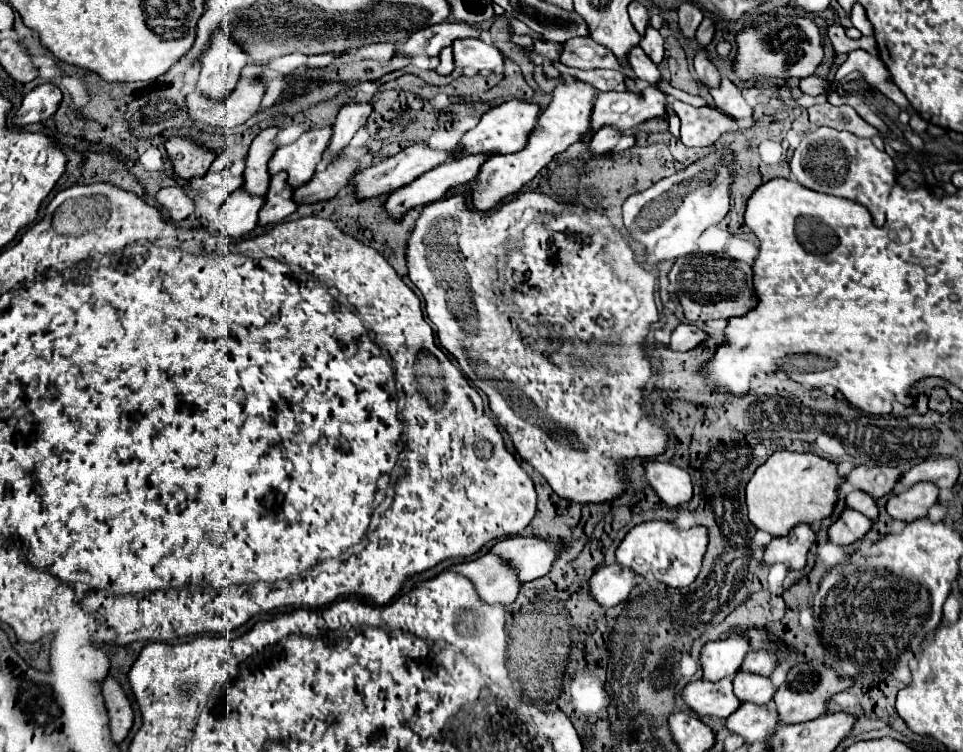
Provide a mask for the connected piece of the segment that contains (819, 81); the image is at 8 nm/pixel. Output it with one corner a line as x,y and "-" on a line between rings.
807,77
807,79
803,79
801,81
801,91
803,93
807,93
807,95
819,95
819,93
823,93
825,91
825,87
827,87
827,79
823,79
823,77

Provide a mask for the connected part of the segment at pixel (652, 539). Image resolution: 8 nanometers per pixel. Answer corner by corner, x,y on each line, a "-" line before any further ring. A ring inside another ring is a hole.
649,521
635,525
625,535
625,539
615,551
615,561
641,577
653,575
657,581
669,587
687,587
695,581
701,569
705,547
707,547
707,529
701,525
691,527
687,531
677,531
669,521

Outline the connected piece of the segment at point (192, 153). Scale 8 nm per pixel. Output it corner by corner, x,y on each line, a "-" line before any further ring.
173,137
165,143
169,161
173,165
173,173
179,179
195,179
195,177
203,177
211,165
211,161
215,159
215,153
199,147
193,141
181,139
181,137

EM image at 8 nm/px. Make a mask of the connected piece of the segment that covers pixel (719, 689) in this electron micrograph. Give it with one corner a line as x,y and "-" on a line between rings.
721,679
715,683
707,681
687,683
681,689
681,699
699,717
721,717
721,719
731,715
731,711
735,711
735,707
739,707
741,703
733,695
731,679

